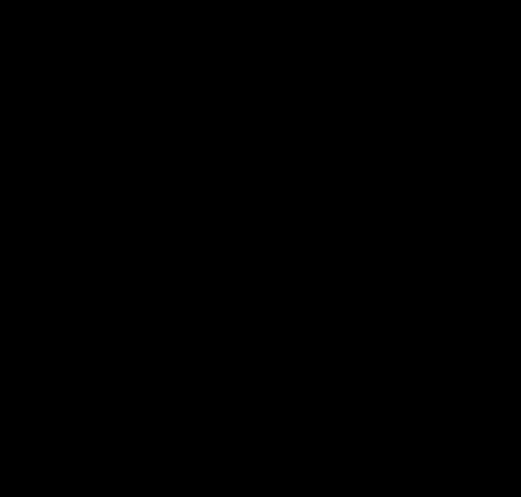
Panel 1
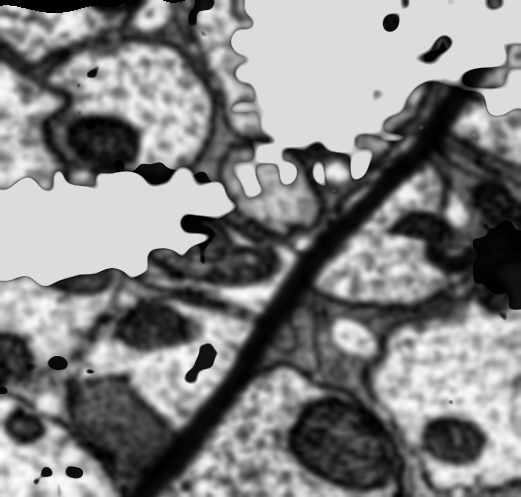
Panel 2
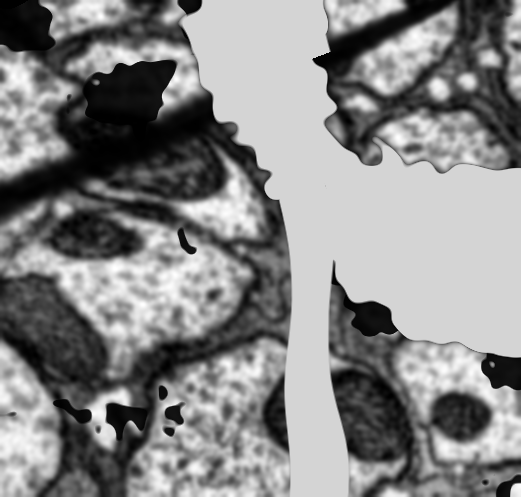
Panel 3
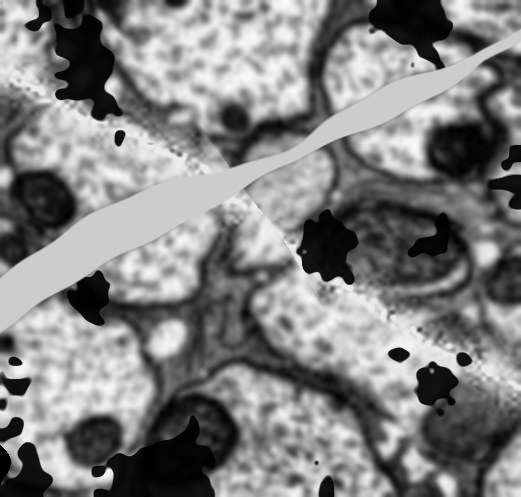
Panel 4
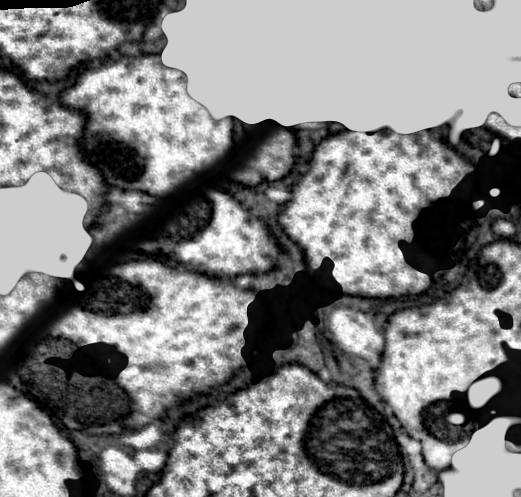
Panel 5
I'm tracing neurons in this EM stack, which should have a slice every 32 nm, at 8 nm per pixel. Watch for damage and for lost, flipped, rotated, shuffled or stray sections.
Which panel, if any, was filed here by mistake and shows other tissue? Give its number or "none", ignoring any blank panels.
none

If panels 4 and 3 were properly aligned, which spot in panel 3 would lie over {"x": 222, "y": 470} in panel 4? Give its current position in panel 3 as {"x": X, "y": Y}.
{"x": 278, "y": 450}

